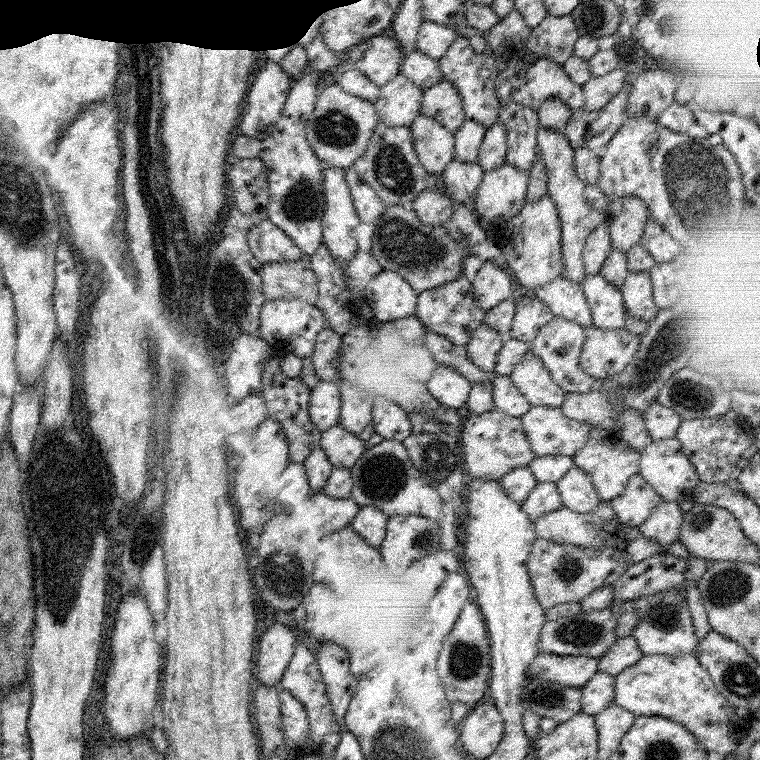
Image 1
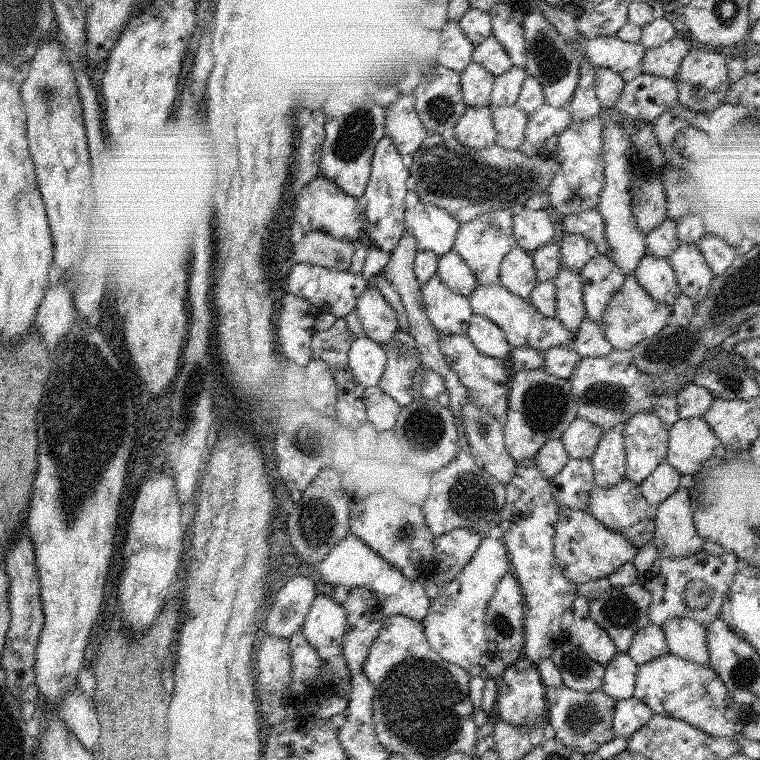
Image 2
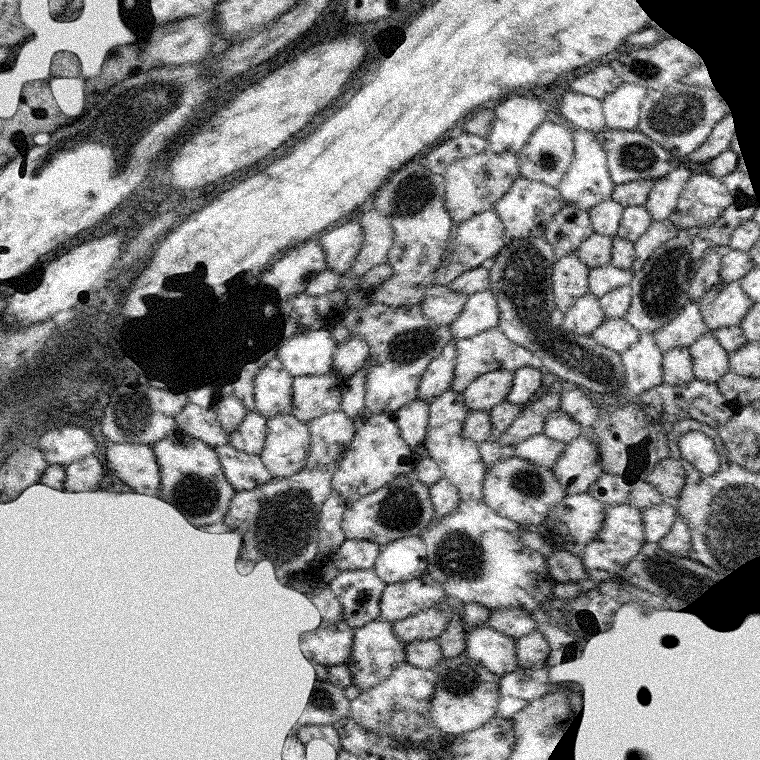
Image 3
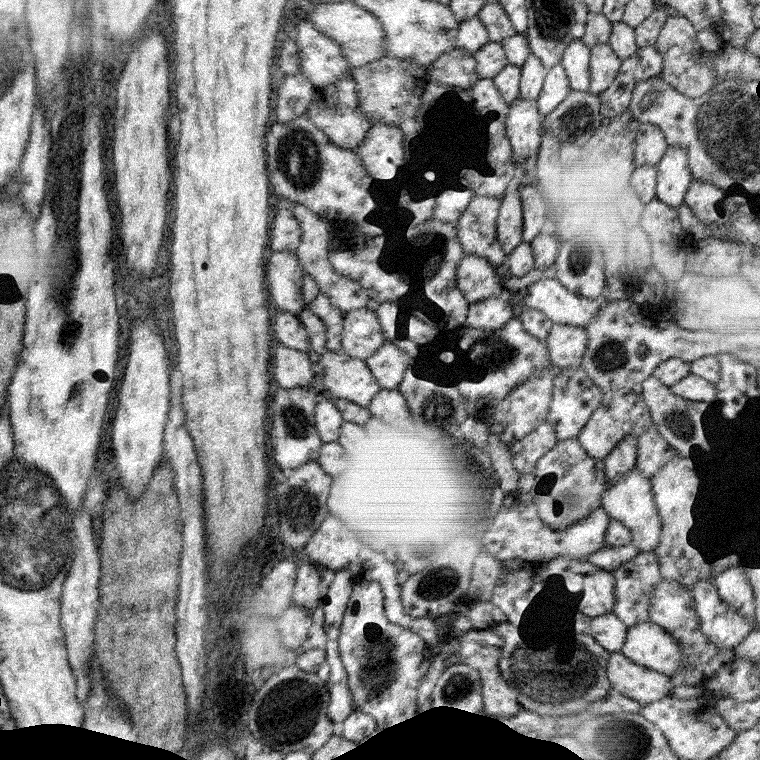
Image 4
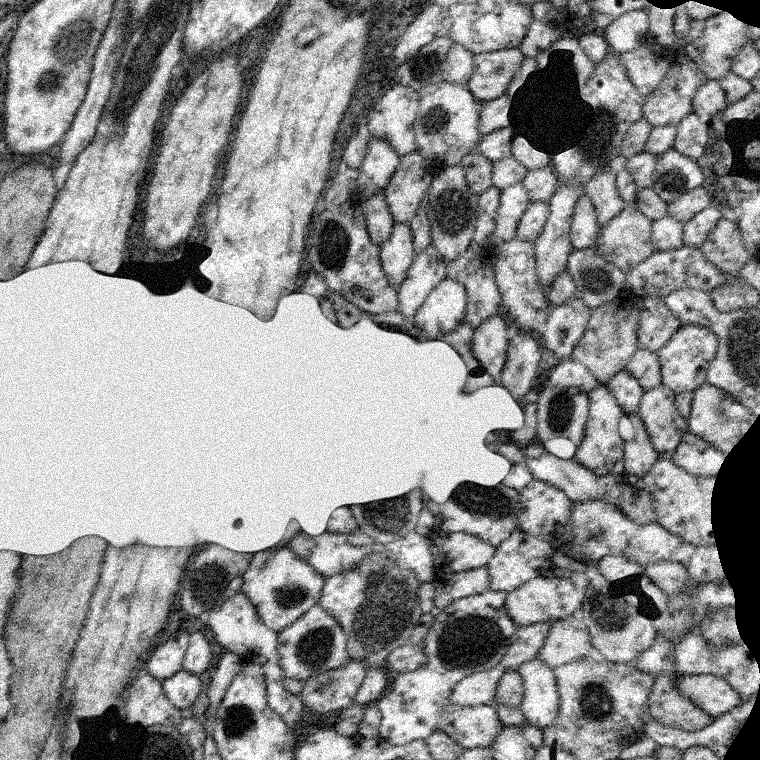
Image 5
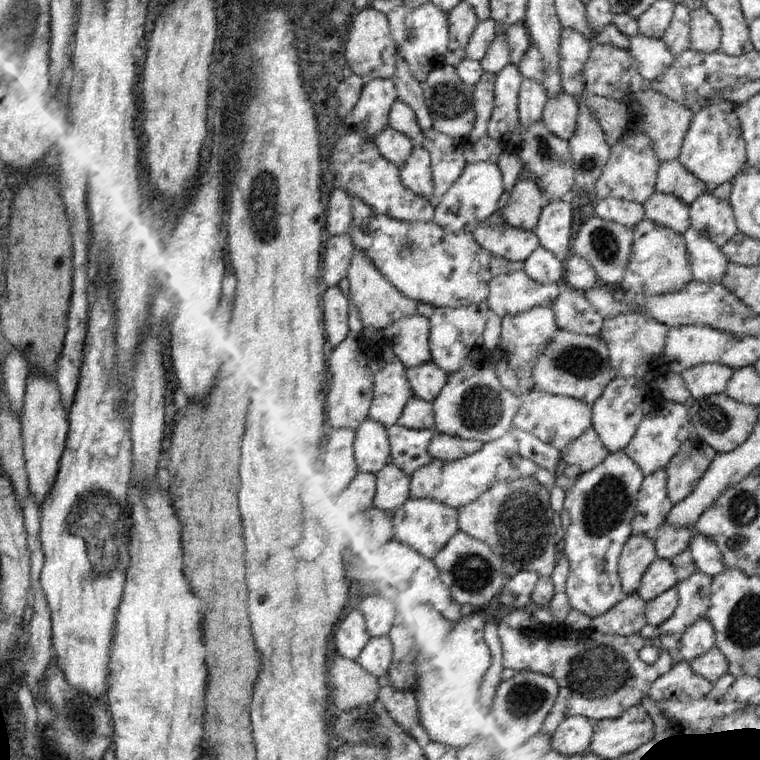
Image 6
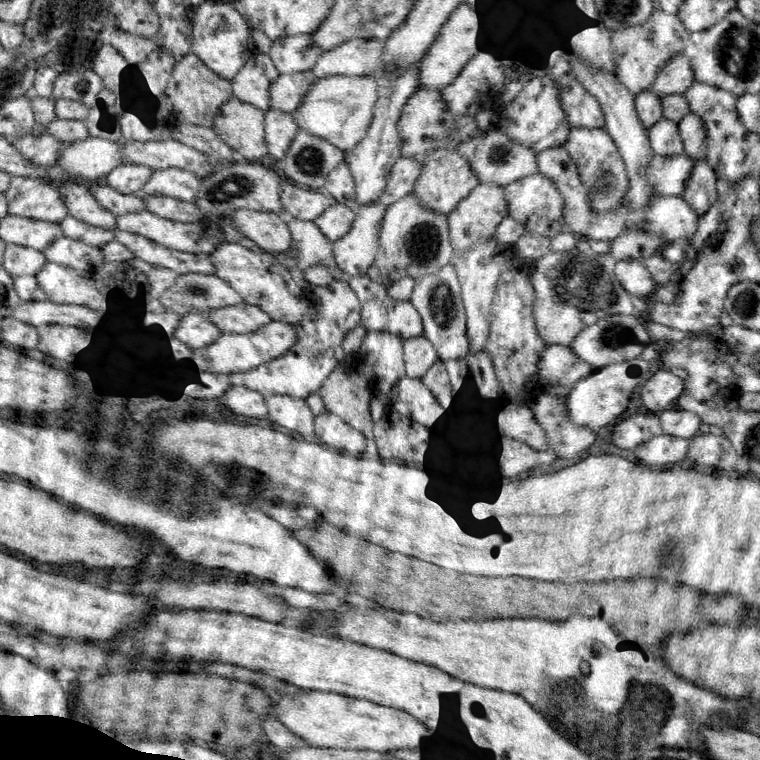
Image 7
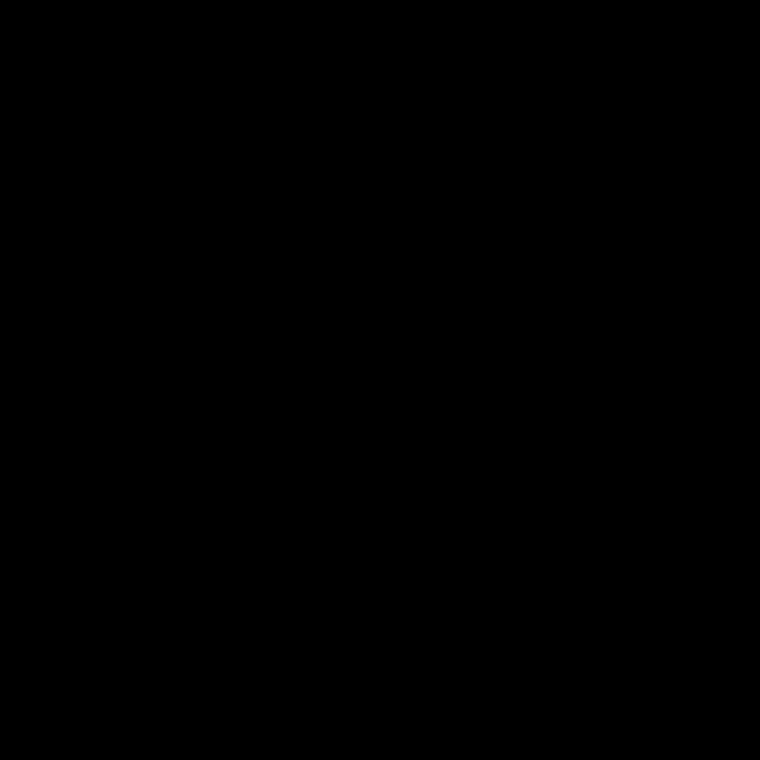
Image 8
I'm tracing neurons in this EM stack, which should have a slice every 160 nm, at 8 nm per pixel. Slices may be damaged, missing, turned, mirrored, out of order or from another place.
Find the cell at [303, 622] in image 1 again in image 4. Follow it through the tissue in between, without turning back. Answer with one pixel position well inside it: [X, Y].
[333, 545]

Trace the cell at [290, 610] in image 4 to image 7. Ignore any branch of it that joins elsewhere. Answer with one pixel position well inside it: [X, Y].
[680, 422]

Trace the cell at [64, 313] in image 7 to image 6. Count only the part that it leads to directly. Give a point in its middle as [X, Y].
[410, 91]

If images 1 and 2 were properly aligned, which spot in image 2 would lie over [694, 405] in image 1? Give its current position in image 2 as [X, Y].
[728, 379]

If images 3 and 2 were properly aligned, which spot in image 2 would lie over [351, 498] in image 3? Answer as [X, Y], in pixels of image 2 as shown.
[499, 433]

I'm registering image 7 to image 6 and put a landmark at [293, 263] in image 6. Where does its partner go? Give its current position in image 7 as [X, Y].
[296, 460]

